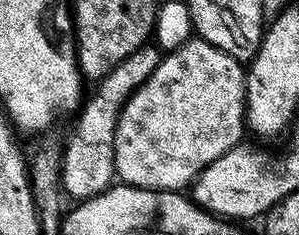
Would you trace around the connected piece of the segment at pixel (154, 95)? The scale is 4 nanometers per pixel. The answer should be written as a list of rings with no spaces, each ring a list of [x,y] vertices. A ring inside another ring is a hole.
[[[191,39],[182,45],[181,48],[167,52],[162,58],[162,62],[156,67],[156,71],[152,71],[152,75],[148,77],[146,82],[142,84],[141,87],[134,90],[134,94],[126,99],[126,104],[122,106],[118,115],[118,126],[116,127],[116,135],[114,136],[114,172],[116,174],[117,180],[124,185],[130,185],[134,189],[157,189],[159,191],[182,191],[186,188],[193,186],[194,182],[198,180],[199,175],[202,174],[204,169],[208,167],[216,159],[220,159],[225,155],[229,149],[233,149],[235,145],[239,144],[243,140],[242,129],[244,133],[244,126],[246,125],[246,80],[244,76],[243,66],[237,61],[237,59],[230,57],[224,51],[210,45],[208,42],[201,39]]]

